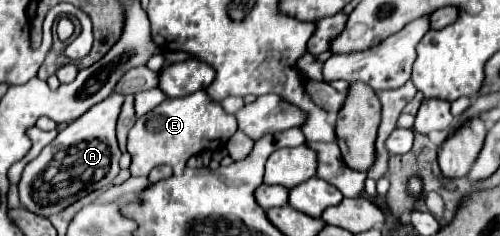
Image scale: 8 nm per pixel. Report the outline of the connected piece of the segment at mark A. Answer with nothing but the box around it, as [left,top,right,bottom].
[19,93,125,217]

